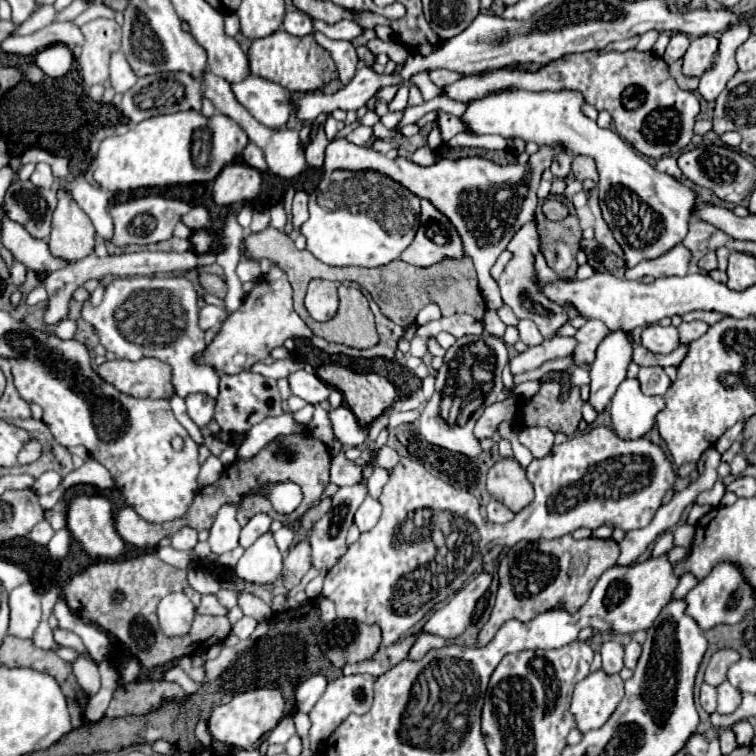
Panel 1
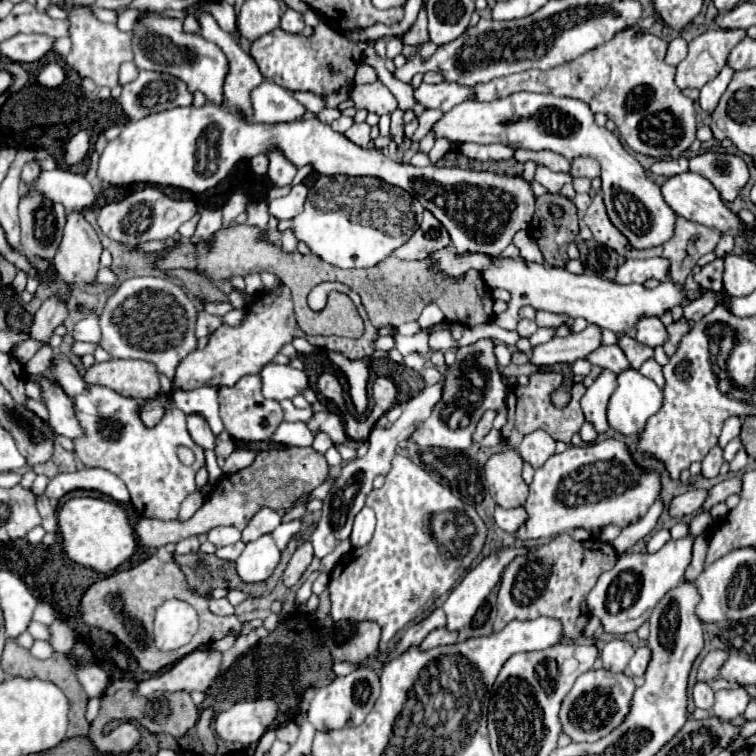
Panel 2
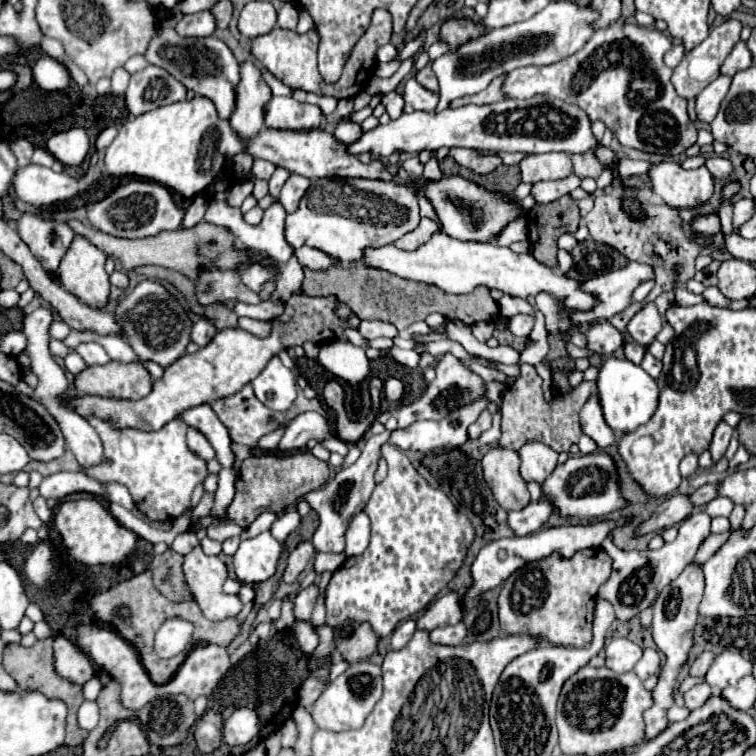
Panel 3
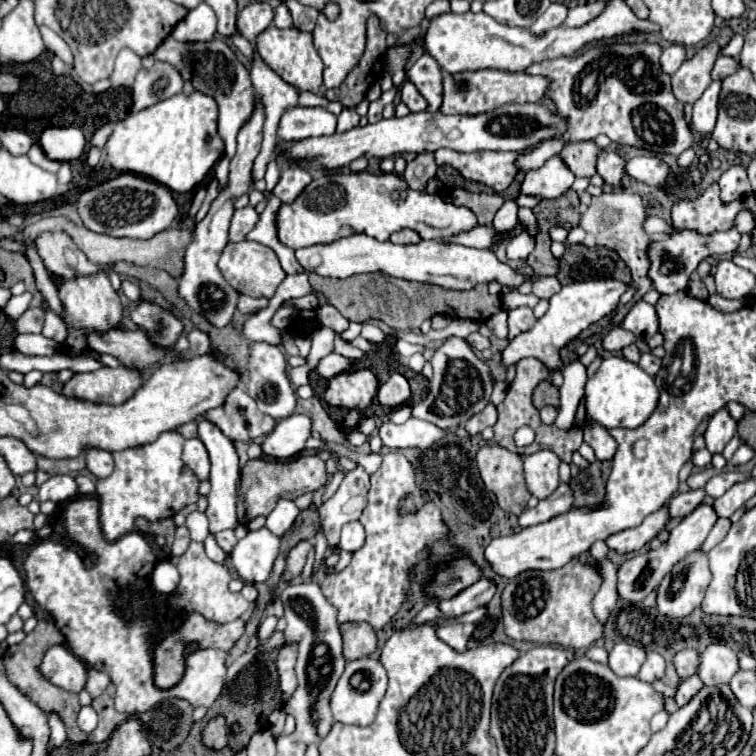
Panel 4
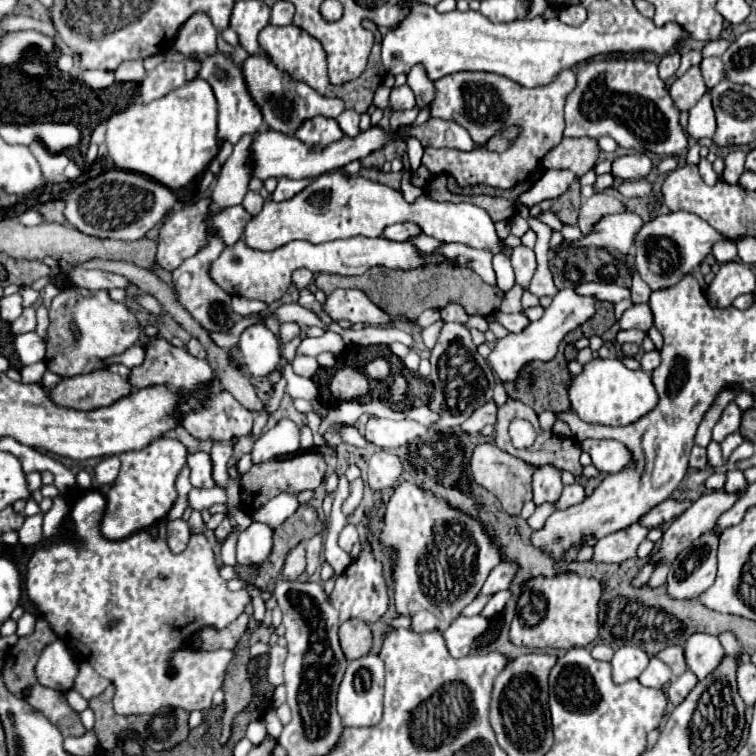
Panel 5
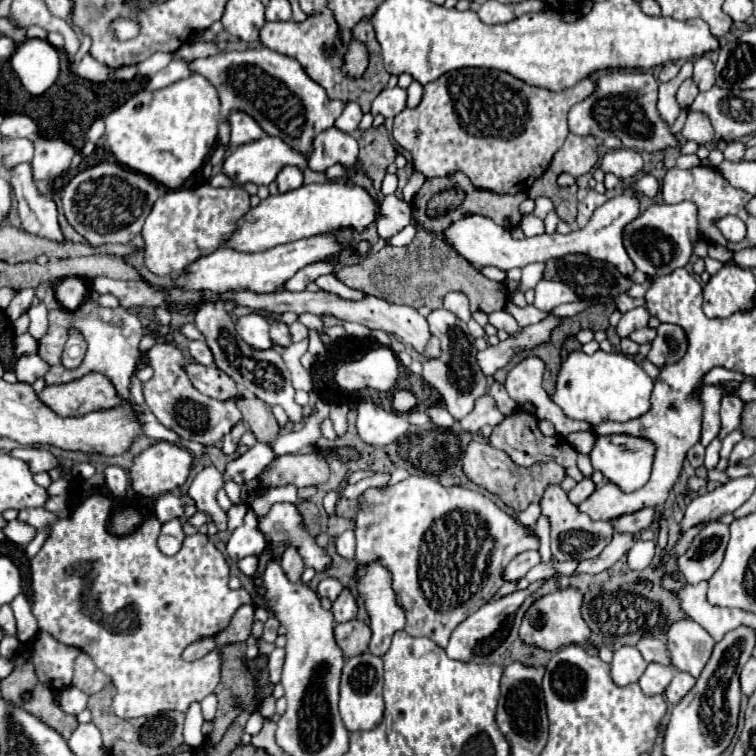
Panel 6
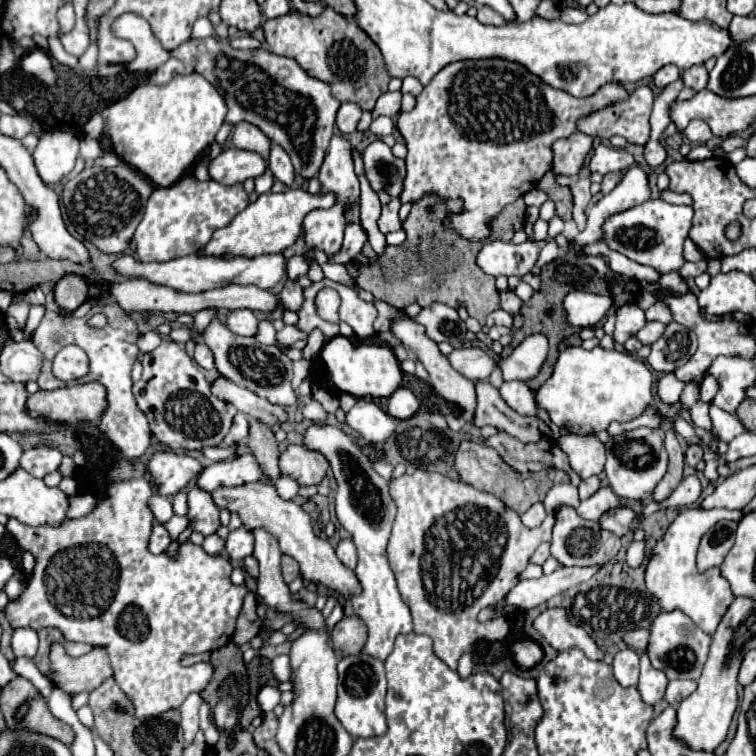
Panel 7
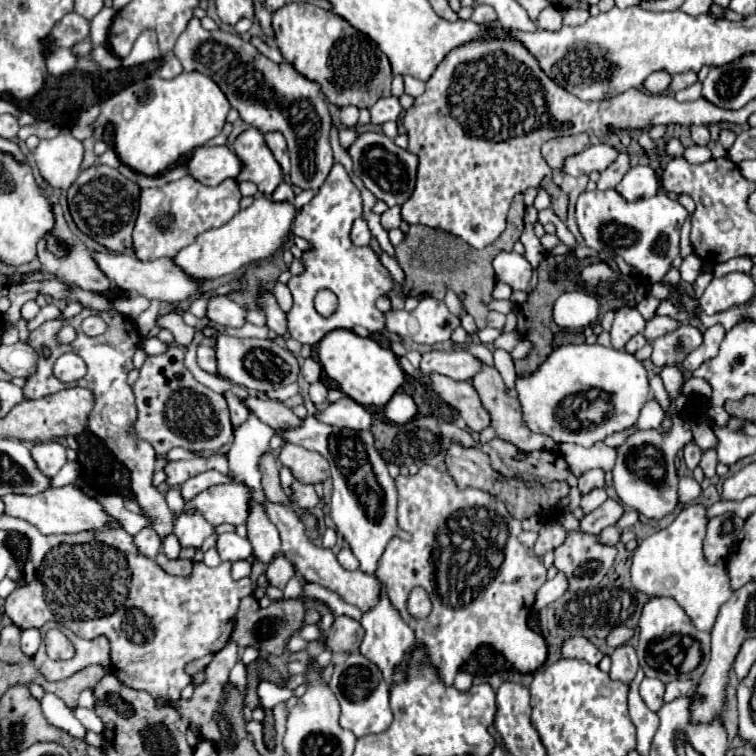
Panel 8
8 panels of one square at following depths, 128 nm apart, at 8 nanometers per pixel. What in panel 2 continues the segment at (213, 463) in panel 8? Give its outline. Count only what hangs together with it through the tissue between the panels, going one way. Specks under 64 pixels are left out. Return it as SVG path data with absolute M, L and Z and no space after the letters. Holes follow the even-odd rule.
M56 356L56 364L52 366L52 372L48 372L48 376L52 376L52 380L58 380L64 392L68 392L68 396L74 400L76 416L86 430L86 436L74 442L76 456L84 462L84 466L104 468L122 478L140 516L164 522L176 520L182 500L196 490L196 472L206 464L204 450L196 448L196 444L192 444L192 438L188 436L184 412L172 406L168 408L160 424L156 424L154 428L146 428L138 416L138 400L124 398L104 386L86 384L76 366L70 364L64 356ZM178 446L188 446L194 452L196 460L192 466L184 466L178 460Z

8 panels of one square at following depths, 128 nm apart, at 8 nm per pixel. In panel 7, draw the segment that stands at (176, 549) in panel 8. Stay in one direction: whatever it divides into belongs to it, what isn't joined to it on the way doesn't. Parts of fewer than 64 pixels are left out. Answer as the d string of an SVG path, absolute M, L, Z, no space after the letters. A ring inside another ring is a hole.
M78 494L70 498L70 510L68 510L68 518L84 518L86 514L90 514L96 508L98 500L92 494ZM172 516L168 522L162 522L162 526L168 530L168 534L170 534L172 540L178 540L180 532L188 526L188 520L184 516Z

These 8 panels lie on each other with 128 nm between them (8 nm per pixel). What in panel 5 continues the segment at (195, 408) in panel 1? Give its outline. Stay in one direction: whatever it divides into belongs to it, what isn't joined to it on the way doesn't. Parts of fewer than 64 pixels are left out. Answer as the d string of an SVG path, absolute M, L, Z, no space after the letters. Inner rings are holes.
M198 452L198 454L188 454L188 466L192 470L190 482L196 488L214 488L214 476L212 476L212 460L208 454Z

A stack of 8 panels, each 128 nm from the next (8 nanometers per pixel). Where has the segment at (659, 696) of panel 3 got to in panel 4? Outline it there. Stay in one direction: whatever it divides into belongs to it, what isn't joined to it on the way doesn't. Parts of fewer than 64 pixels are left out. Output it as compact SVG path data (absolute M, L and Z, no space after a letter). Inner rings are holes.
M694 550L680 560L658 586L658 610L664 616L688 616L702 604L704 592L712 580L708 554Z

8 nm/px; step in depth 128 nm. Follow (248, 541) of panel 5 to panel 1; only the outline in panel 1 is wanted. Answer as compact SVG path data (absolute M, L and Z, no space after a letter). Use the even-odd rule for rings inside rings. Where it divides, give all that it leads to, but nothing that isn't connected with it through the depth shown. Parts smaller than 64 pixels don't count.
M272 532L262 534L238 560L234 572L248 584L270 586L282 570L282 554L272 538Z

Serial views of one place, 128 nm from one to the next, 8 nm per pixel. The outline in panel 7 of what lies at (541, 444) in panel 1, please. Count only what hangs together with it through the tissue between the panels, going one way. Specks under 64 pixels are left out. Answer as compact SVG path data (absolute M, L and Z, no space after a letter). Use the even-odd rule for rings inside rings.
M562 506L556 512L556 526L550 540L550 552L562 566L606 566L620 552L620 538L608 530L602 530L596 522L584 520L574 508Z

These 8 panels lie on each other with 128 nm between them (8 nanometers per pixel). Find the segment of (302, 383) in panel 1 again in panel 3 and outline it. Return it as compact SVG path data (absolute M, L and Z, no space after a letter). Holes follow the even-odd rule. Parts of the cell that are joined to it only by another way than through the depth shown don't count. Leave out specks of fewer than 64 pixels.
M272 356L266 368L250 382L256 398L278 412L288 412L296 400L296 380L290 368L278 356Z

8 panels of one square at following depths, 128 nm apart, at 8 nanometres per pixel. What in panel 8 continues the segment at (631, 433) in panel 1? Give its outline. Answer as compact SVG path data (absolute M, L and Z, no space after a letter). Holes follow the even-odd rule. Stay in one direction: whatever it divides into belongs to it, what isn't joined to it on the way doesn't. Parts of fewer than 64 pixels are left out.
M600 344L558 346L534 374L518 376L514 386L522 404L522 420L532 432L546 434L556 444L574 442L580 446L592 446L614 432L630 428L638 420L650 392L648 372L632 354ZM596 388L600 388L600 392ZM606 392L610 392L610 396Z

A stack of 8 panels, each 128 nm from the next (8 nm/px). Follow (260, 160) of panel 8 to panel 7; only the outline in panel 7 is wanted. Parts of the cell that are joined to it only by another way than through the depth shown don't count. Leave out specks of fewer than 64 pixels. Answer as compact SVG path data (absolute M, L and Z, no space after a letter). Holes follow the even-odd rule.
M240 122L236 124L236 130L232 134L232 144L236 148L242 148L242 150L250 150L250 152L256 152L264 158L264 162L268 164L268 152L270 152L270 140L264 132L260 132L260 128L256 128L254 124L248 124L248 122ZM266 166L266 172L256 178L256 192L264 194L264 192L268 192L272 188L272 184L274 184L274 176L272 176L272 170Z

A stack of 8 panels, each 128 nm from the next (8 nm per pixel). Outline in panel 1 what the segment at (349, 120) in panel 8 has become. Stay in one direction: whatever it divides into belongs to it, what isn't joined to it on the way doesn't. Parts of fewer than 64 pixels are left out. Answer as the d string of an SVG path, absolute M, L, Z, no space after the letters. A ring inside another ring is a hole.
M358 126L358 128L352 130L346 138L348 138L352 144L366 146L366 144L372 140L372 128L368 128L368 126Z

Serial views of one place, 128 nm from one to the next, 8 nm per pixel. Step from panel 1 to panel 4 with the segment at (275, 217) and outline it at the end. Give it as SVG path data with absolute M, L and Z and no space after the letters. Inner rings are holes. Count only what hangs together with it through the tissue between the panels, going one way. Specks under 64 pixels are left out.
M320 172L292 204L282 204L276 214L278 238L294 250L358 232L376 240L388 240L392 232L412 228L424 240L440 240L470 232L476 226L478 218L470 208L446 202L438 194L414 192L396 174L376 176L370 172Z

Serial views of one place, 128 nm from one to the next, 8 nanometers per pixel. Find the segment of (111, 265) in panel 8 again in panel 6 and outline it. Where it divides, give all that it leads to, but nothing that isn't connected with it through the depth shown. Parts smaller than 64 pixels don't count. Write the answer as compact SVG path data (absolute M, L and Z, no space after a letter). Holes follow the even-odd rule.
M312 236L304 238L292 244L282 244L276 248L270 248L268 252L258 254L246 254L236 252L232 248L218 248L216 252L202 256L194 262L190 262L186 268L182 268L174 276L174 284L180 288L190 290L214 290L214 292L226 292L226 290L252 290L252 292L276 292L282 290L284 282L294 276L300 268L316 262L316 260L338 260L340 246L336 244L334 236Z

